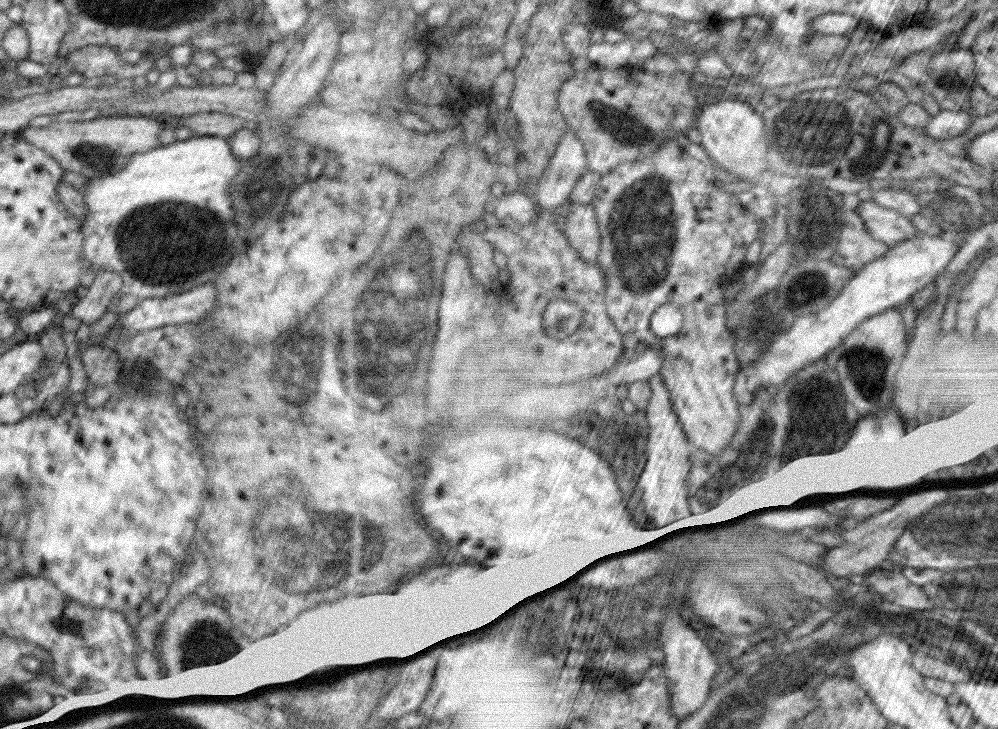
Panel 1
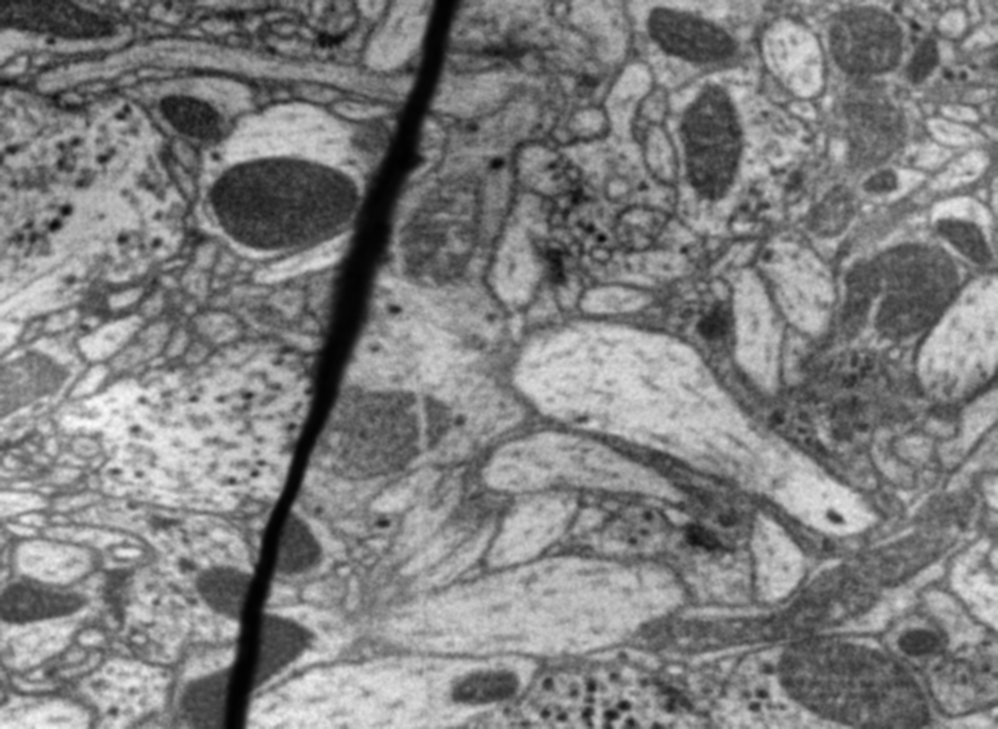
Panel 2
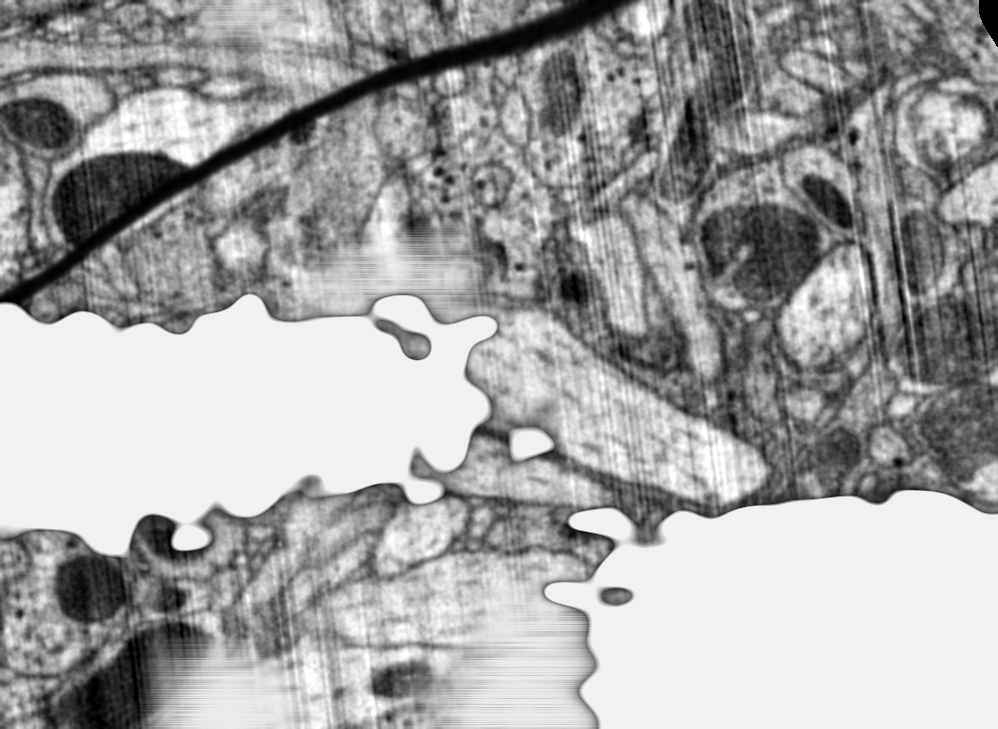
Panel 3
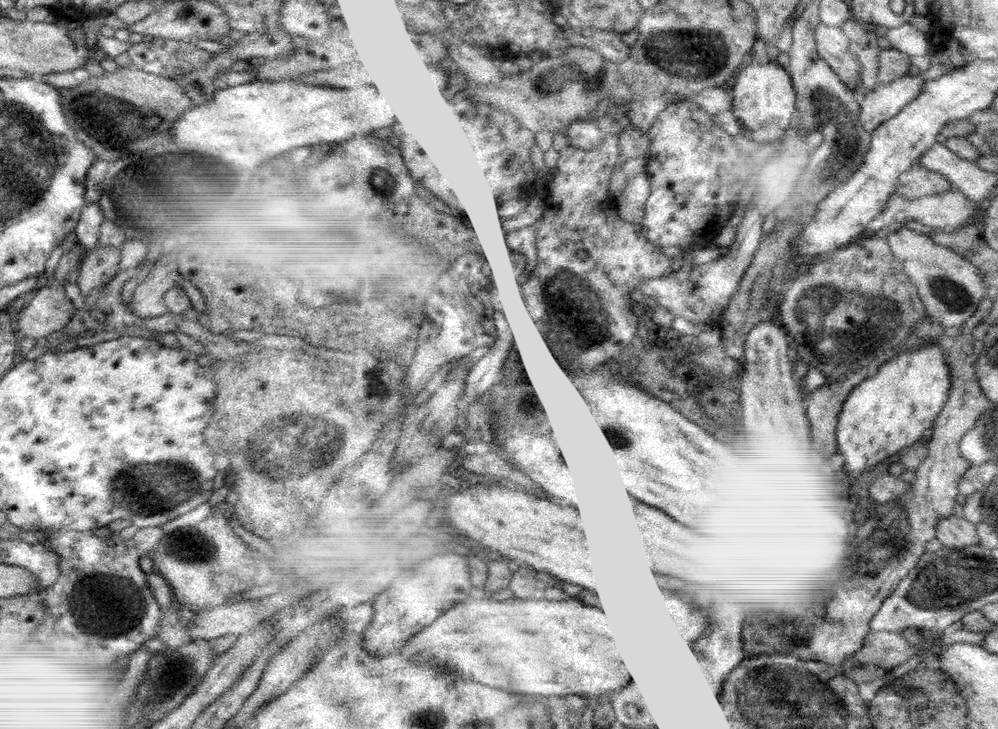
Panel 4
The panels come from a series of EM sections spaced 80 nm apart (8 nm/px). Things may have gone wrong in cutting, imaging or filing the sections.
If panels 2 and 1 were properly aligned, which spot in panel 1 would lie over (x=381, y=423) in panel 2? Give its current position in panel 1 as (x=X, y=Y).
(x=320, y=538)

